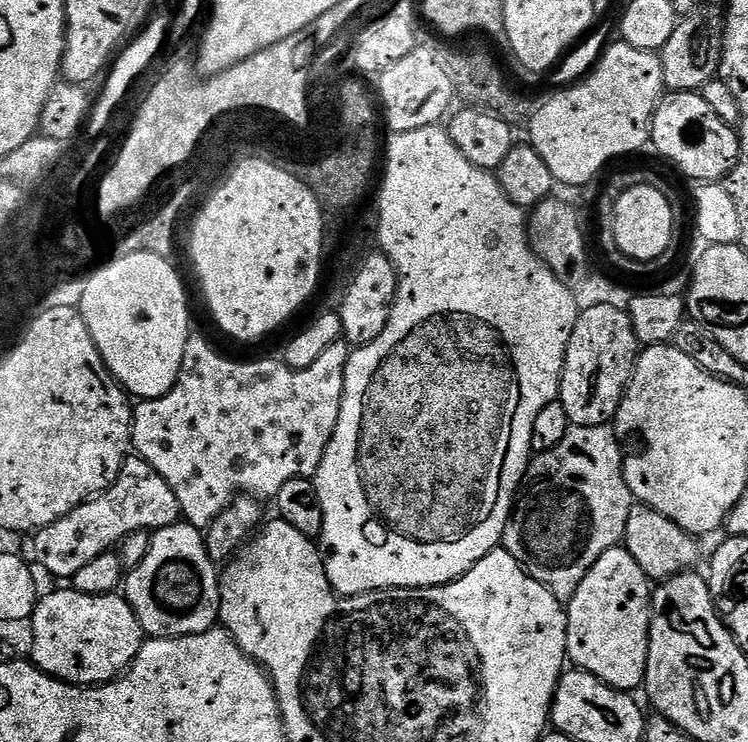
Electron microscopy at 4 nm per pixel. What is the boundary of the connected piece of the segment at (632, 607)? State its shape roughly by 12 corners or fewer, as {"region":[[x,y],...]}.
{"region":[[623,546],[567,601],[567,659],[619,692],[648,669],[653,585]]}

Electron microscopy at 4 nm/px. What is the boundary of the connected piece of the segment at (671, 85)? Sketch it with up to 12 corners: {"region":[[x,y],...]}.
{"region":[[705,3],[658,55],[668,92],[717,79],[726,12]]}

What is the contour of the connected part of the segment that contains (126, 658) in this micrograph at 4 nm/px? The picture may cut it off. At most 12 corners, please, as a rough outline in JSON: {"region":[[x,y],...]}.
{"region":[[123,595],[39,597],[31,663],[68,684],[131,668],[144,631]]}

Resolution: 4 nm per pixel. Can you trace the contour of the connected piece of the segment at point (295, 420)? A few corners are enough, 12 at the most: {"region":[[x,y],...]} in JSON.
{"region":[[189,335],[132,448],[207,530],[315,477],[350,348],[227,360]]}

